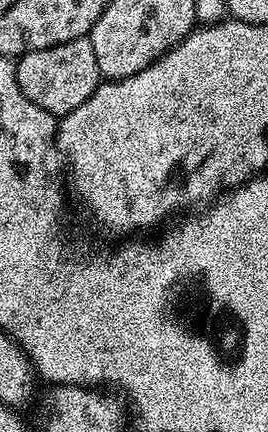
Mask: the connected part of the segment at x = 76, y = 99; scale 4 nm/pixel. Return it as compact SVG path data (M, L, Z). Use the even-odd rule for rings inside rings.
M89 37L72 39L72 43L60 43L56 47L44 47L44 51L28 51L16 61L16 83L20 83L20 91L36 107L44 107L55 119L67 117L88 95L97 91L104 78L100 66L96 64L96 51L92 51L92 43Z

